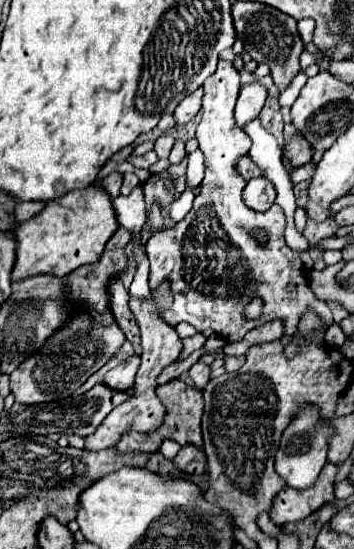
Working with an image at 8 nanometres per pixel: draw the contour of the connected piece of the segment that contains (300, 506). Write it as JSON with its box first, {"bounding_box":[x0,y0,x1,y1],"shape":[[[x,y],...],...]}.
{"bounding_box":[269,463,337,527],"shape":[[[325,463],[315,485],[309,487],[307,491],[297,491],[291,487],[281,489],[275,495],[271,511],[269,511],[271,523],[277,527],[283,527],[287,523],[303,521],[305,517],[309,517],[313,511],[317,511],[325,503],[333,503],[335,501],[333,497],[335,475],[337,475],[337,465]]]}

